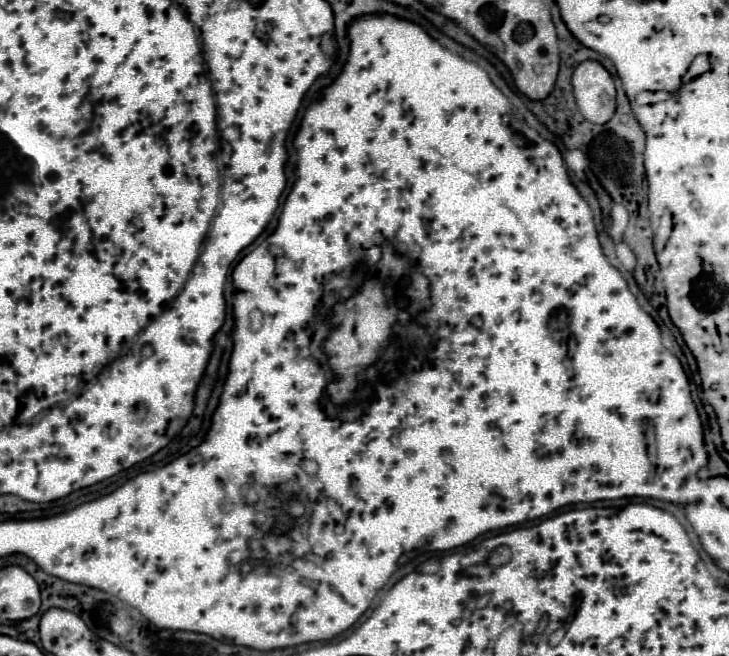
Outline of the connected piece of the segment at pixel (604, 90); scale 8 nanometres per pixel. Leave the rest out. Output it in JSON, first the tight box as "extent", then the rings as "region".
{"extent":[573,61,615,125],"region":[[[583,61],[573,73],[573,93],[581,115],[597,125],[615,113],[615,83],[599,61]]]}

